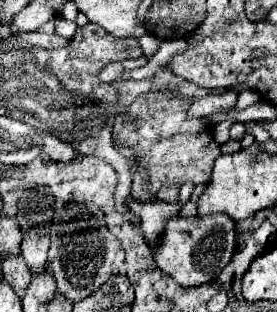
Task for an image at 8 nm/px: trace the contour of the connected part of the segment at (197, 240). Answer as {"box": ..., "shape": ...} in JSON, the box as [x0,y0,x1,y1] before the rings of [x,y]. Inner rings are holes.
{"box":[154,213,236,287],"shape":[[[176,213],[168,219],[166,229],[154,247],[154,263],[182,287],[202,285],[220,275],[228,265],[236,249],[236,239],[236,223],[226,213],[212,213],[206,217],[196,215],[192,219]]]}

